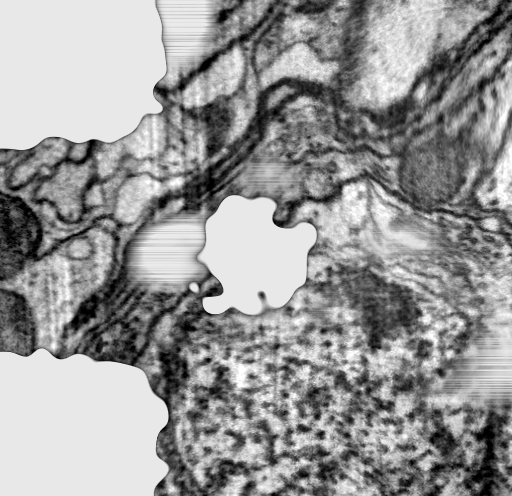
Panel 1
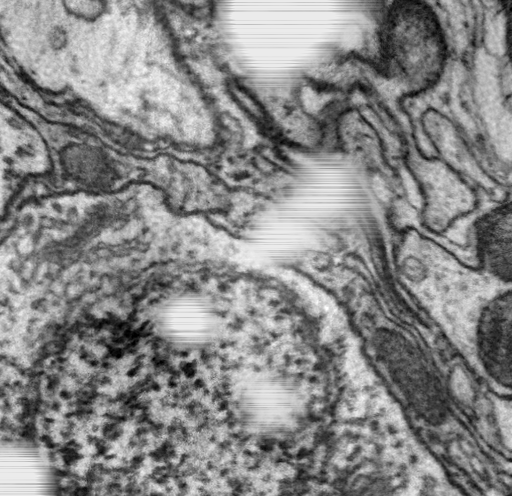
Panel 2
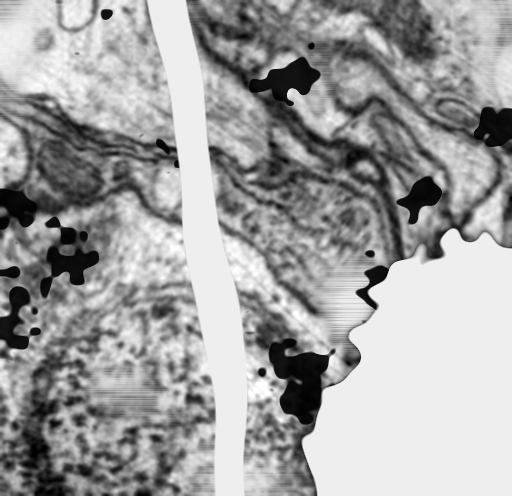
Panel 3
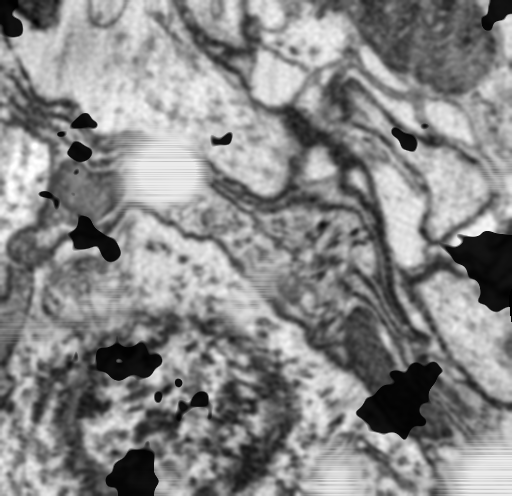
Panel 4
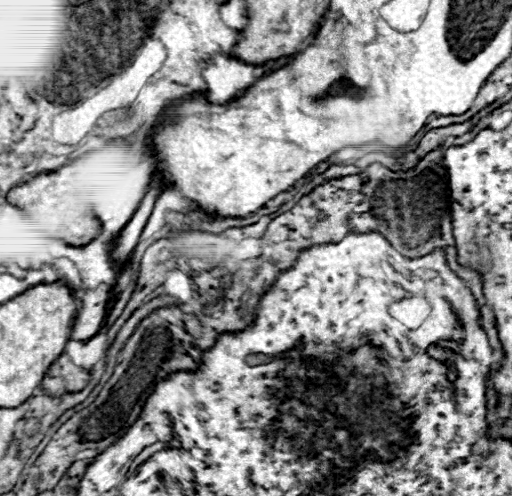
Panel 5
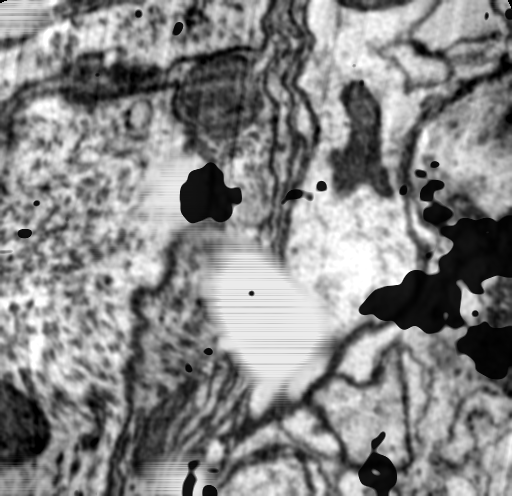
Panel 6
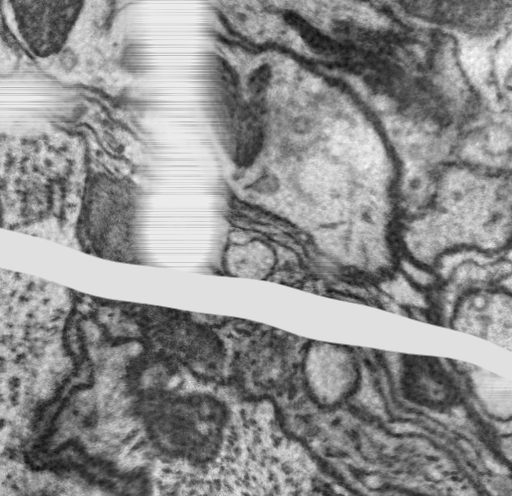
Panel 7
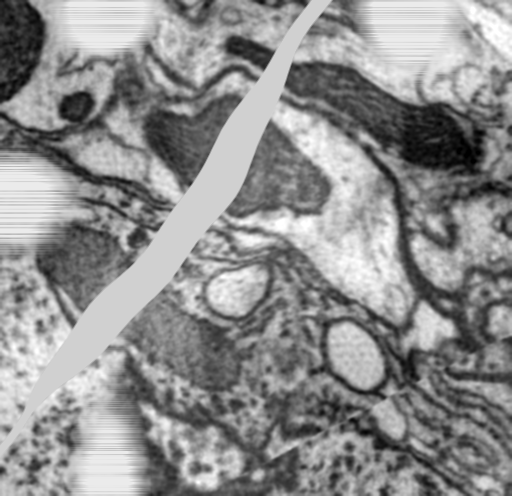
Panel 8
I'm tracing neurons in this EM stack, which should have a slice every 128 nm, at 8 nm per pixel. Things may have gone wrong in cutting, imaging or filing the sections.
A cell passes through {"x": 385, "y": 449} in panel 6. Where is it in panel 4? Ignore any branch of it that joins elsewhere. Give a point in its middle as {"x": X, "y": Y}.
{"x": 459, "y": 193}

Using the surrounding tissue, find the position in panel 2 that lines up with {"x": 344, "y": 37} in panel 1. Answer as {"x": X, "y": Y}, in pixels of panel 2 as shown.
{"x": 151, "y": 29}

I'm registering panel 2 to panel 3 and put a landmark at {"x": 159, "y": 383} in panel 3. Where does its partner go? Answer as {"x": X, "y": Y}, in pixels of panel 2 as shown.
{"x": 179, "y": 376}

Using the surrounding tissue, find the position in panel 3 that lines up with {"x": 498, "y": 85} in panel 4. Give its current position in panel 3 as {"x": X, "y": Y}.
{"x": 504, "y": 83}

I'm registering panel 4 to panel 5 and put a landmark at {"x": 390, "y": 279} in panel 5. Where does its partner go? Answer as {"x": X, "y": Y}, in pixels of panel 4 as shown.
{"x": 118, "y": 281}

